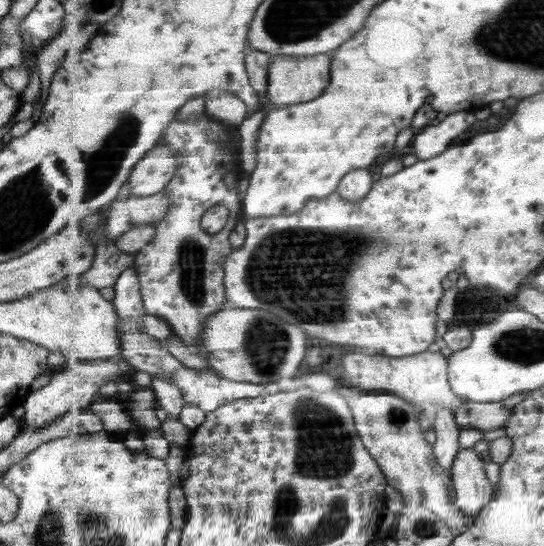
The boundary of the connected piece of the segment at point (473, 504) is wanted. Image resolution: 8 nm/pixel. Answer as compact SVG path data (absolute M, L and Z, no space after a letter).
M462 448L454 467L454 485L457 487L457 506L470 515L479 514L496 500L496 485L488 479L487 461L474 448Z

